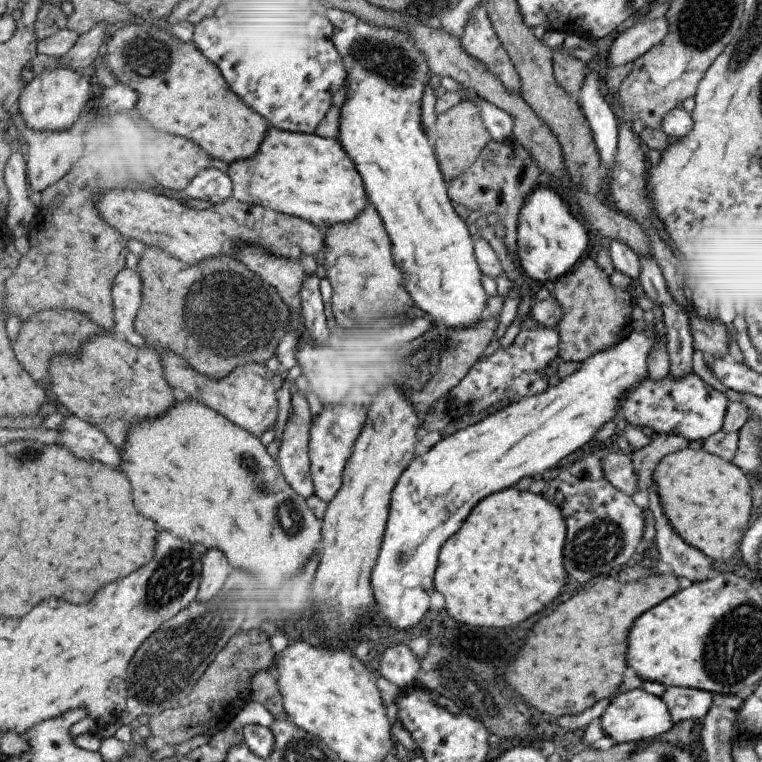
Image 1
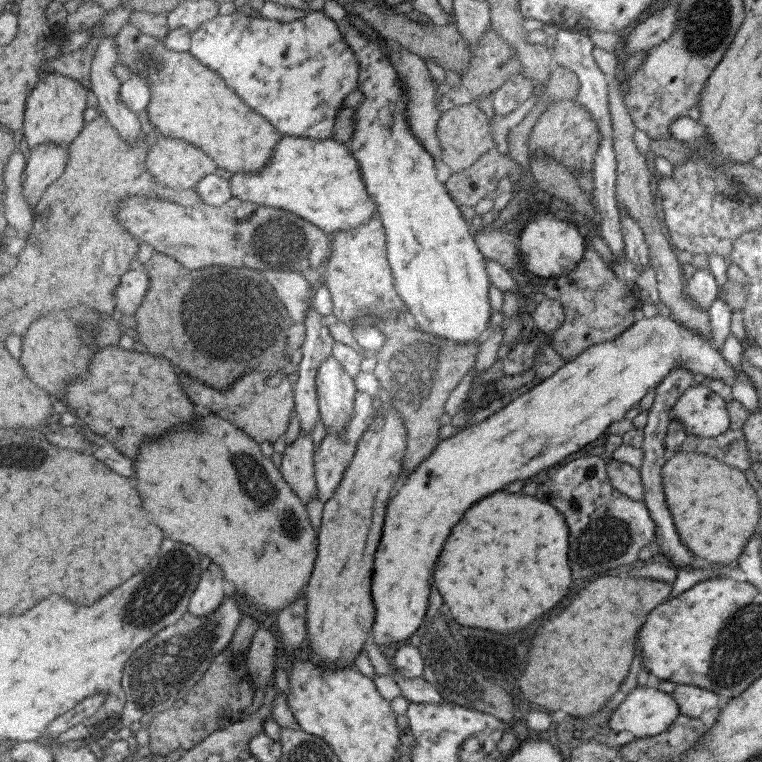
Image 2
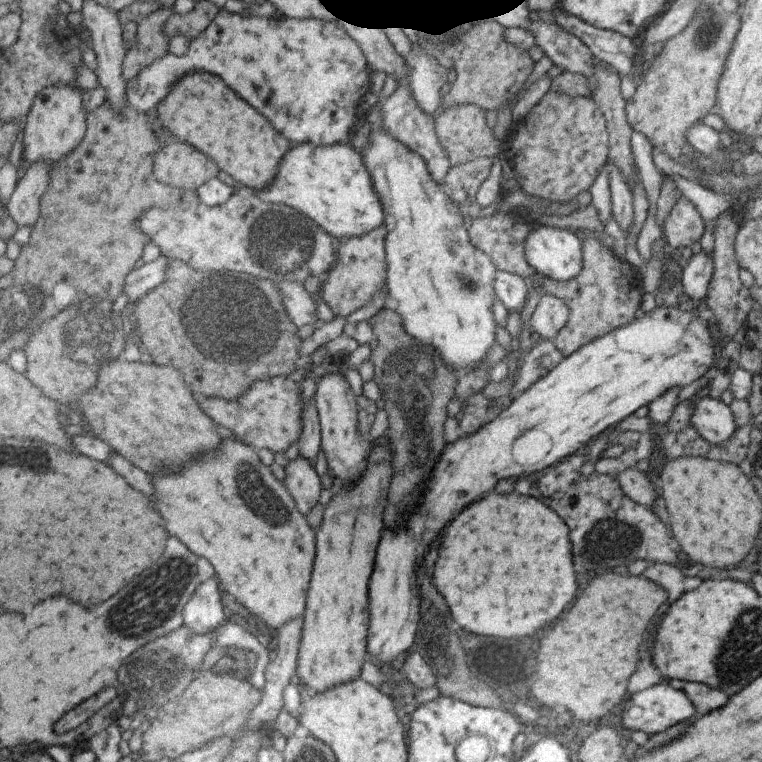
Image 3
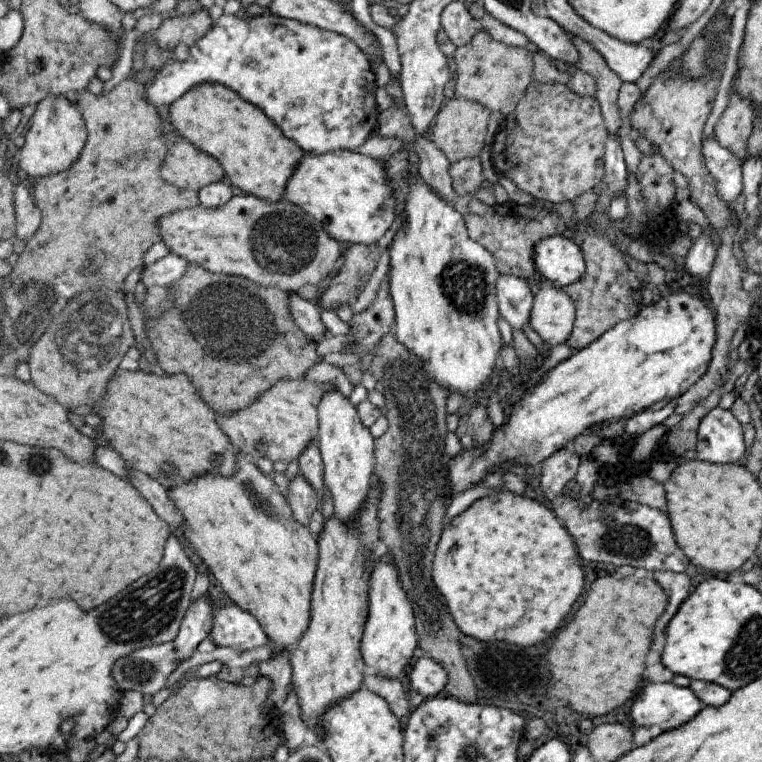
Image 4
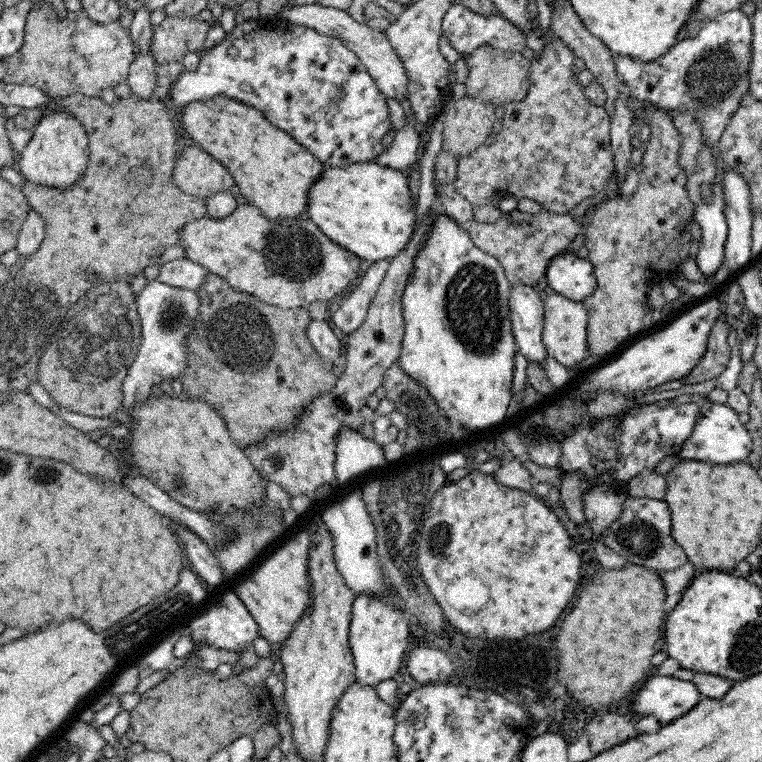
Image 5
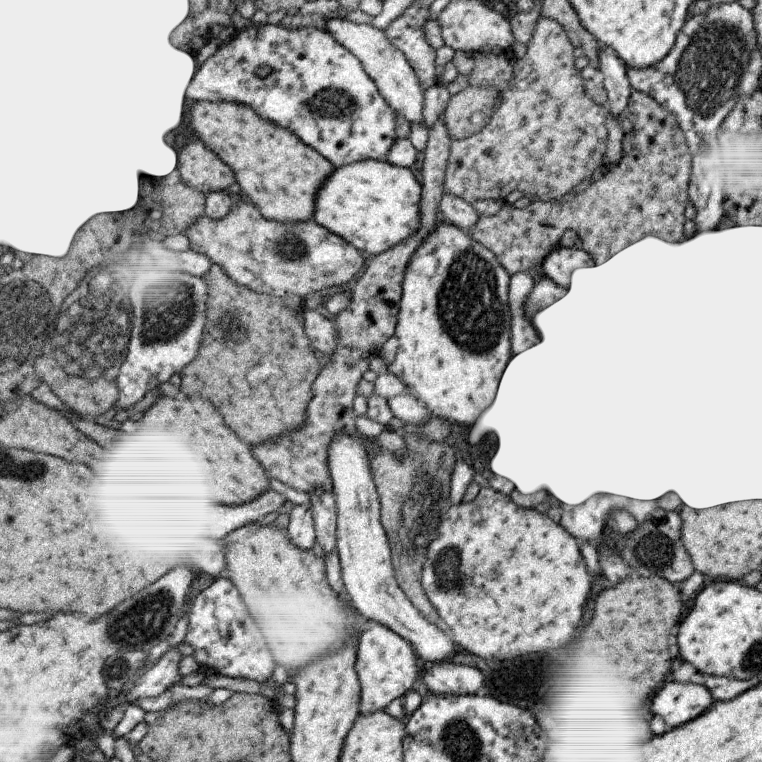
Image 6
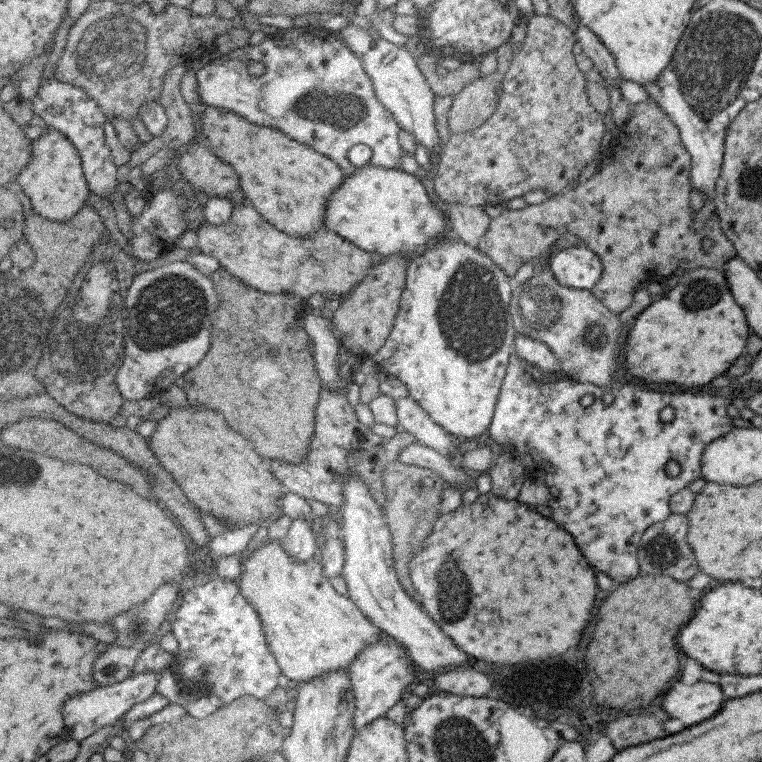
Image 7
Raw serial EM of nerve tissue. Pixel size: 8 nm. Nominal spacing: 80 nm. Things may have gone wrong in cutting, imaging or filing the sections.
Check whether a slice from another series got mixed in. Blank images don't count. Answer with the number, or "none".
none

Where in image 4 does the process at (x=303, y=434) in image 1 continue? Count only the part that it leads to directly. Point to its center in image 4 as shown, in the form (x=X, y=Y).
(x=304, y=499)

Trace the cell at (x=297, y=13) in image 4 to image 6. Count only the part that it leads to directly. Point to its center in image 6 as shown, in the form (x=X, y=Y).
(x=399, y=86)

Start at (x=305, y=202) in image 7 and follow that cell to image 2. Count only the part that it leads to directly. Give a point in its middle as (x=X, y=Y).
(x=191, y=102)

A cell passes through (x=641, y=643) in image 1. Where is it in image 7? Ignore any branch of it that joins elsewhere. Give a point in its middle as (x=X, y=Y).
(x=736, y=630)

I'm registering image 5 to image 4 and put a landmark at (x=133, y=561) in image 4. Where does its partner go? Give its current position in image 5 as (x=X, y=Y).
(x=144, y=577)

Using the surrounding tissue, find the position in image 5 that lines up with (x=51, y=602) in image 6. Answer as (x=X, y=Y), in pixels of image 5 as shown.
(x=61, y=617)

